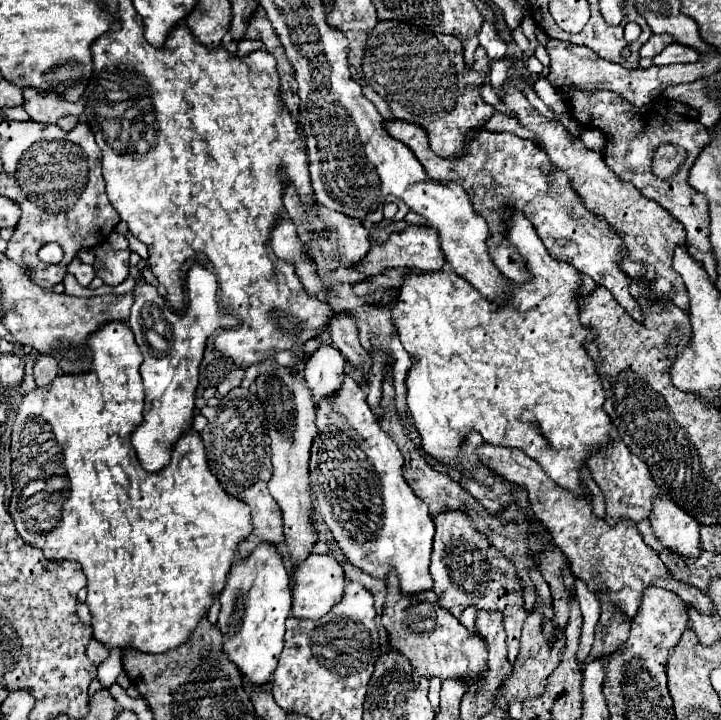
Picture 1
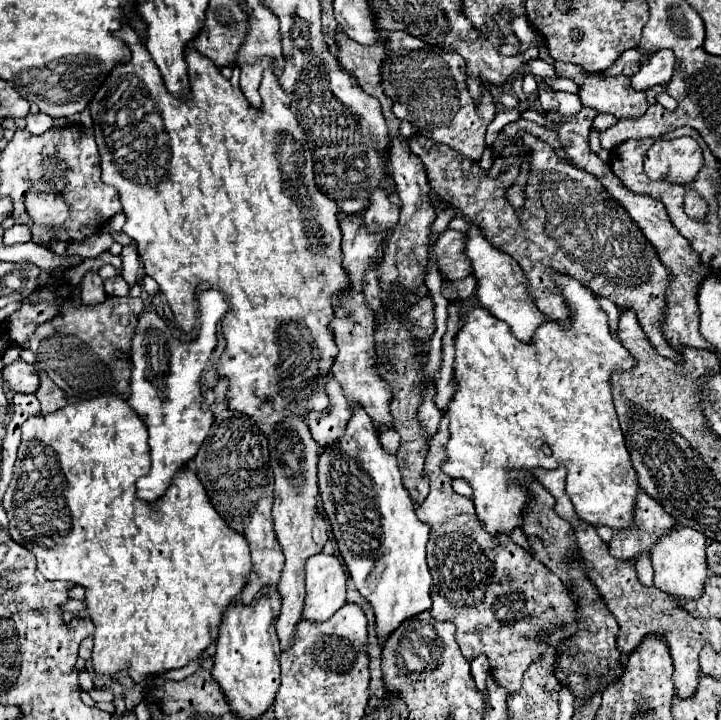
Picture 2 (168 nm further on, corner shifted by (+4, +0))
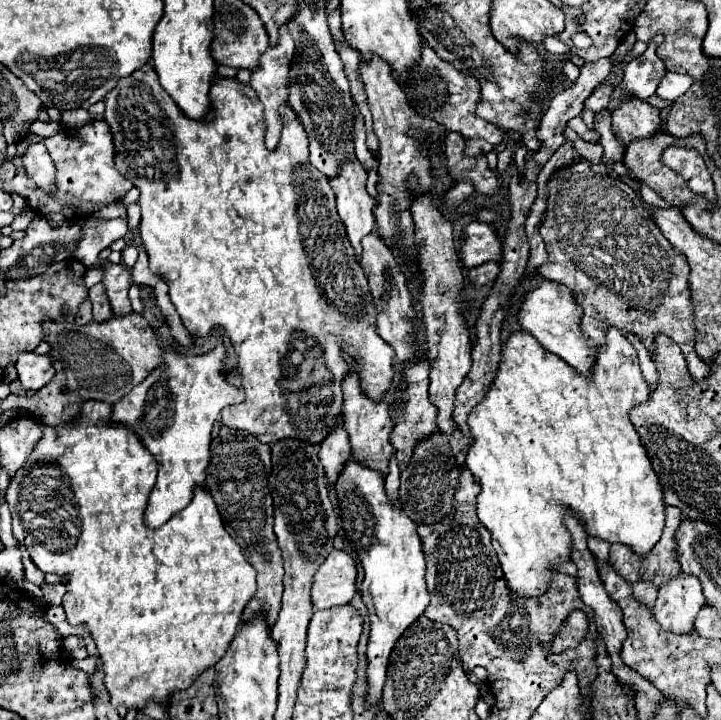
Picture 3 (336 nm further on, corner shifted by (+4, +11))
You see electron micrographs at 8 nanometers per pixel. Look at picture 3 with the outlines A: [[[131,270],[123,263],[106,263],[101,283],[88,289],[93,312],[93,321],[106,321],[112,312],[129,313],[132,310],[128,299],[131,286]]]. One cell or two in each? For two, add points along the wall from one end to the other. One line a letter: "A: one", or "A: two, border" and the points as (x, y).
A: two, border (101, 283), (104, 285), (107, 299), (113, 311)

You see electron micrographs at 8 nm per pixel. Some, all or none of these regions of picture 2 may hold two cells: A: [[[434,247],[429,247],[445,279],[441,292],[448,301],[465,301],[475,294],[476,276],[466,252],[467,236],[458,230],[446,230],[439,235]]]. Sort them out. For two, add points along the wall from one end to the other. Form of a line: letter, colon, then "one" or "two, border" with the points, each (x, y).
A: two, border (472, 273), (461, 279), (445, 280)

